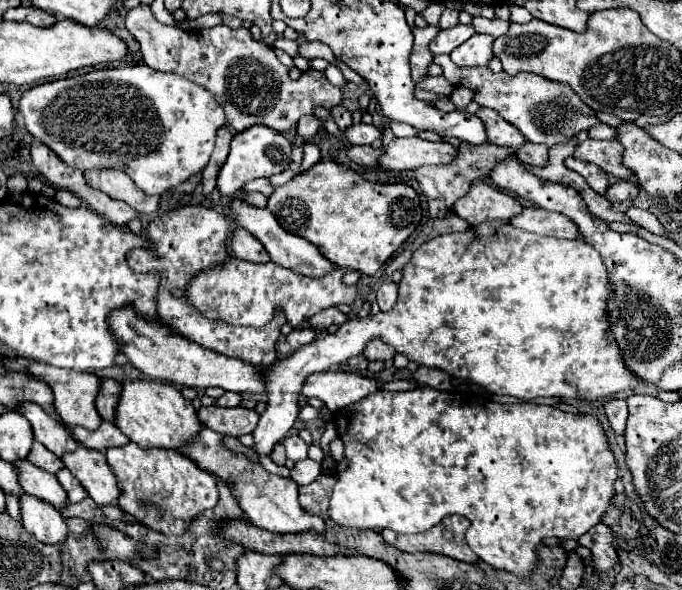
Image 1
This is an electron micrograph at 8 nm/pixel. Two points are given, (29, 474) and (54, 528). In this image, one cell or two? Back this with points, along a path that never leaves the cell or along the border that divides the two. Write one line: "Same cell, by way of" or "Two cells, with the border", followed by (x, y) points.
Two cells, with the border (25, 493), (29, 493), (30, 495), (34, 495), (34, 497), (43, 499), (43, 502), (51, 503), (54, 507), (56, 507), (57, 510), (61, 510)

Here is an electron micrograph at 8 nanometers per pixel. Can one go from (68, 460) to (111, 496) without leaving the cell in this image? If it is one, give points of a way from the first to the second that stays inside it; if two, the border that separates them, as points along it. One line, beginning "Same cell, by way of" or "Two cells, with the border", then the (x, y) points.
Same cell, by way of (109, 483)

